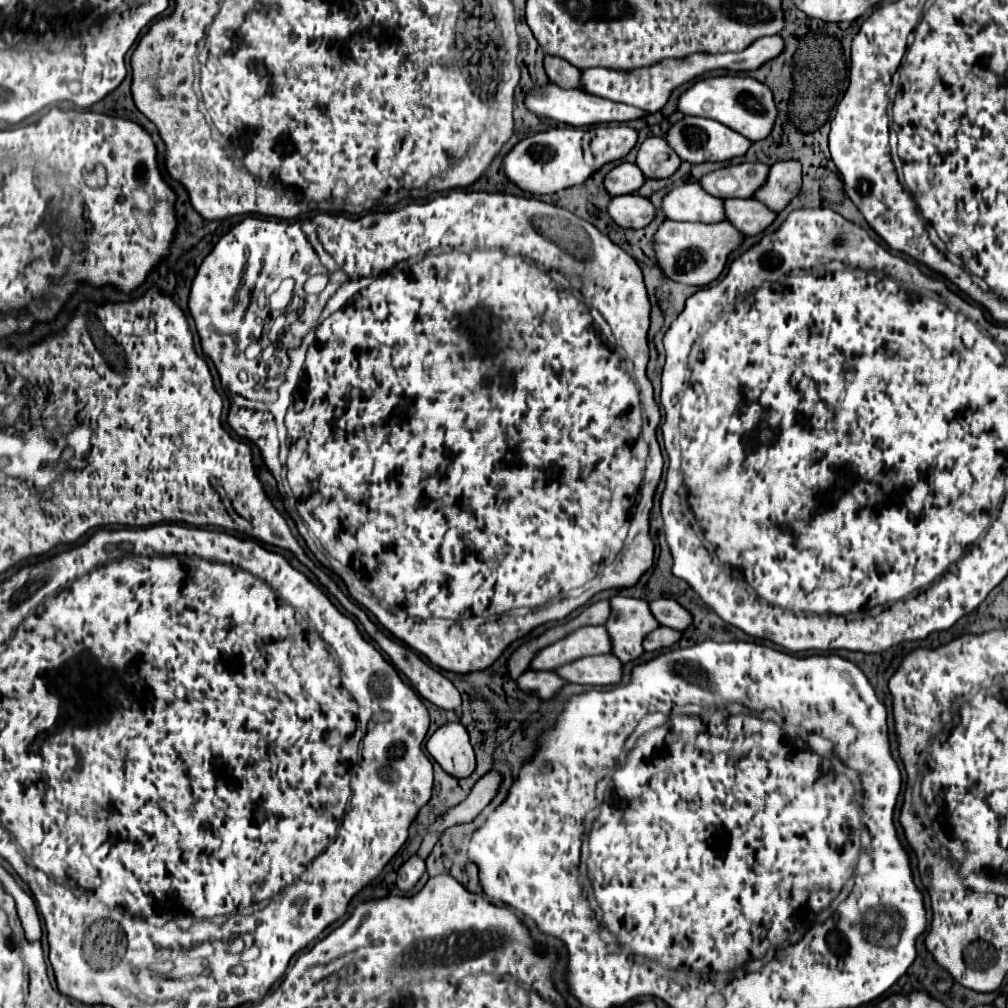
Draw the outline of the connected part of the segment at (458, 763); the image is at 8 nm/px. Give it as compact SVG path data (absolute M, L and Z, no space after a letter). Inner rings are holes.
M460 722L442 724L426 742L432 758L452 776L466 778L474 772L476 760L466 728Z

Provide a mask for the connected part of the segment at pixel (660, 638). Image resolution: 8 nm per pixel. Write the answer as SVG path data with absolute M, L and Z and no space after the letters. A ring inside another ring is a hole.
M658 626L656 630L652 630L646 638L644 638L644 650L652 652L652 650L660 650L660 648L668 648L672 646L676 640L680 638L678 630L666 628L666 626Z

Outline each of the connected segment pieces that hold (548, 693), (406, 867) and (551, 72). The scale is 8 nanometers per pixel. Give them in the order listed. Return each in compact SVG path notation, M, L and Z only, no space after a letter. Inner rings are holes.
M526 670L516 682L522 692L530 692L542 700L552 698L554 692L566 684L566 680L562 680L554 672L536 672L536 670Z
M412 856L412 858L406 860L406 862L400 866L400 870L398 870L398 880L396 880L398 888L400 888L402 892L412 890L412 888L418 884L418 880L422 878L424 872L426 872L424 860L422 860L420 856Z
M544 56L544 70L550 80L556 84L562 84L562 88L580 88L578 68L574 68L570 62L558 58L558 56Z

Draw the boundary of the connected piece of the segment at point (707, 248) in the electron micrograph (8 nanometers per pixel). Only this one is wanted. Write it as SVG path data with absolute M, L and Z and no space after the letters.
M664 220L652 236L652 250L666 278L688 286L708 286L722 274L728 254L738 248L742 238L744 236L726 220L716 224Z

